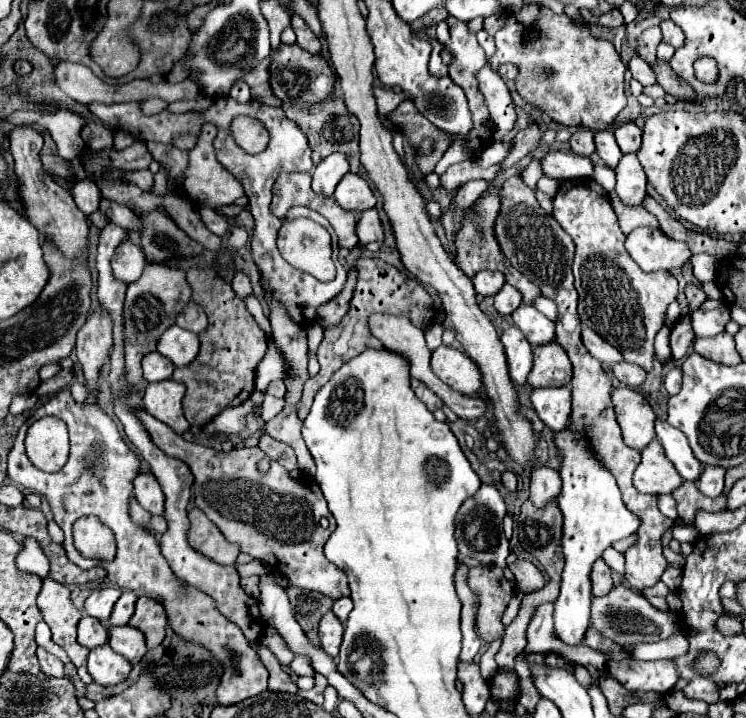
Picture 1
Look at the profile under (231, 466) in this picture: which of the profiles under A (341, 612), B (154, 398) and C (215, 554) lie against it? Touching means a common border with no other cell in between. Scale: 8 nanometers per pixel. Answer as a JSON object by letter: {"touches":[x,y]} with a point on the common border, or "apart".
{"A":{"touches":[342,597]},"B":{"touches":[162,422]},"C":{"touches":[218,527]}}

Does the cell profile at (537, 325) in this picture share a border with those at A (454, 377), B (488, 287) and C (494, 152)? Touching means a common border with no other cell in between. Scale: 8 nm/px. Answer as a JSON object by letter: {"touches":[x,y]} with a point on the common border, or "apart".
{"A":"apart","B":"apart","C":"apart"}

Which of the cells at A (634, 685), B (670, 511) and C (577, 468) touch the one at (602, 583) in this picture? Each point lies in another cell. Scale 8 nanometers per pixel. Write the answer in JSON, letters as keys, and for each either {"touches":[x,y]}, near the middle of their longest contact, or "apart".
{"A":"apart","B":"apart","C":{"touches":[590,575]}}

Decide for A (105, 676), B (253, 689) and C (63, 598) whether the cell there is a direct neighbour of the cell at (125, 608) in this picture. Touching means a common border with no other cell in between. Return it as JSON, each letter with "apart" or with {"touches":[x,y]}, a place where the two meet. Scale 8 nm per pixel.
{"A":"apart","B":{"touches":[131,590]},"C":"apart"}

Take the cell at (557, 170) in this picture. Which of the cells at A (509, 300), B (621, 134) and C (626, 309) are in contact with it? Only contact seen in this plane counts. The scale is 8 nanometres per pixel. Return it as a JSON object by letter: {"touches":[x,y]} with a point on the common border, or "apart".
{"A":"apart","B":"apart","C":{"touches":[577,178]}}

